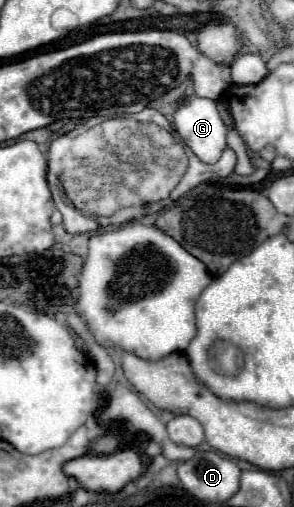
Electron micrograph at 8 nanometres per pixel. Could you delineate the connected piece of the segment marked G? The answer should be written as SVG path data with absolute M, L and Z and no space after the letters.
M187 97L175 111L175 131L203 163L219 161L227 149L229 129L211 99Z

